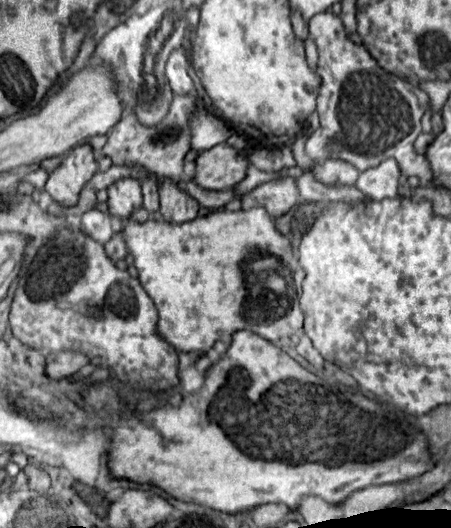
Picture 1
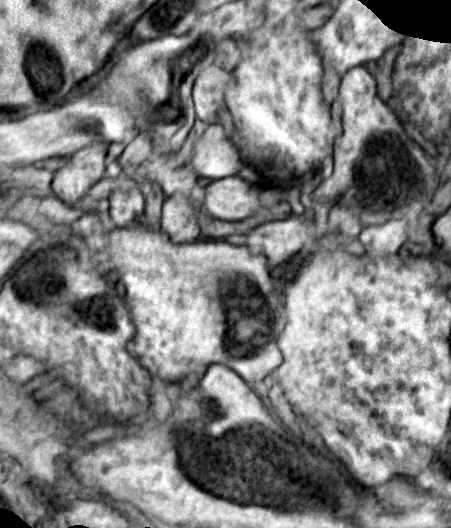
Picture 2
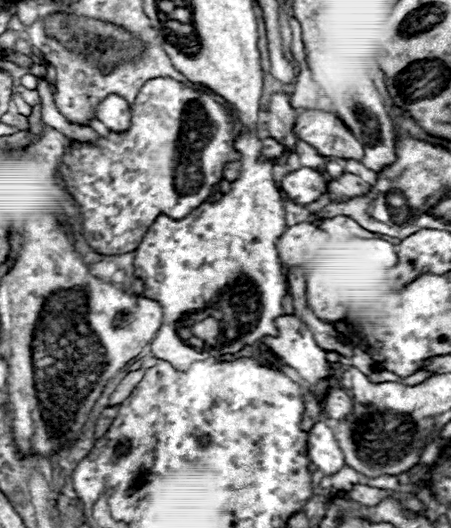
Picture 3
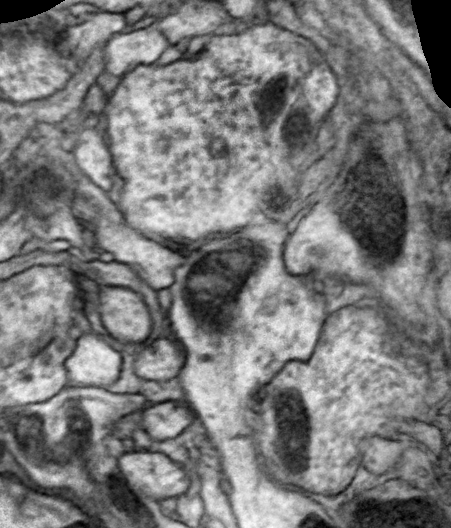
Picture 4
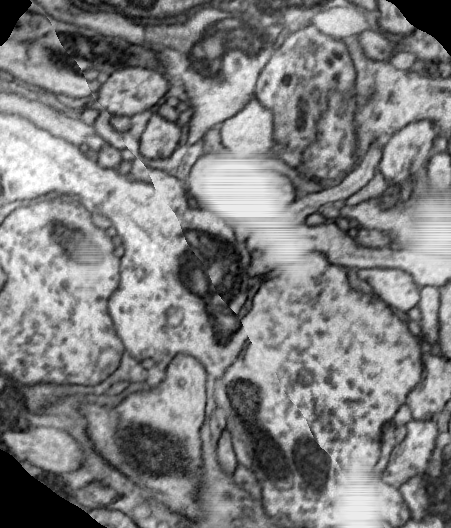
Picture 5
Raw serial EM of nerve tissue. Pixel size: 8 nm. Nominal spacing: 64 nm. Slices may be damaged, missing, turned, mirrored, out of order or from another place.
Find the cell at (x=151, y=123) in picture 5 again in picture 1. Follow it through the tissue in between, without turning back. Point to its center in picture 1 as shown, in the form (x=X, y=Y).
(x=124, y=196)

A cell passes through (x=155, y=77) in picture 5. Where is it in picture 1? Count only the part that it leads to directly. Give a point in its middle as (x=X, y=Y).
(x=64, y=184)

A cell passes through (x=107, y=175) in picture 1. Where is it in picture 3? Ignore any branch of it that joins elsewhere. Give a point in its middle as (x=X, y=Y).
(x=309, y=158)

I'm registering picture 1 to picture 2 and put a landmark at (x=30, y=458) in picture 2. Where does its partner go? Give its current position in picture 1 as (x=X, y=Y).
(x=76, y=458)

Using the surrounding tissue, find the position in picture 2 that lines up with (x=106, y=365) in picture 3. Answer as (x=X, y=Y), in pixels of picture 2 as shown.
(x=261, y=430)

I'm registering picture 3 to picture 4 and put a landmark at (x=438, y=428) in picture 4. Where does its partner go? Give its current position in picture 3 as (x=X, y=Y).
(x=45, y=121)

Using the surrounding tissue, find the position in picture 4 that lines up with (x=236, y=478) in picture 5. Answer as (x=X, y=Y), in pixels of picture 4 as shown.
(x=334, y=142)

